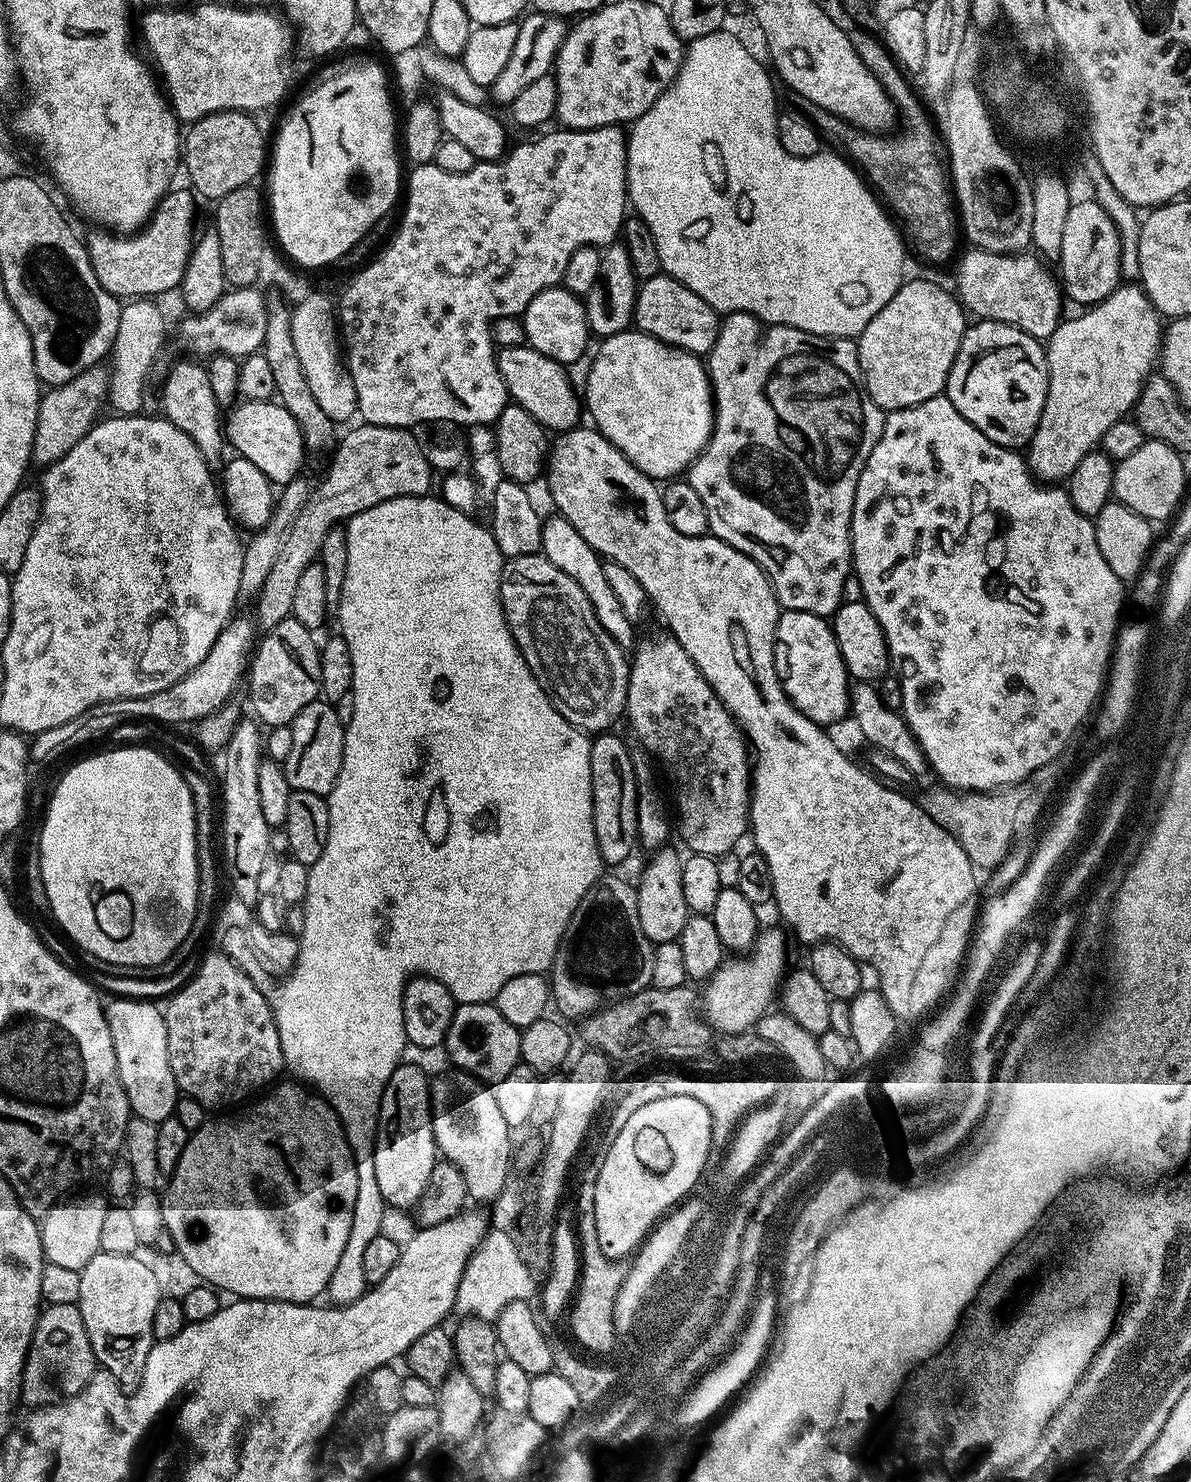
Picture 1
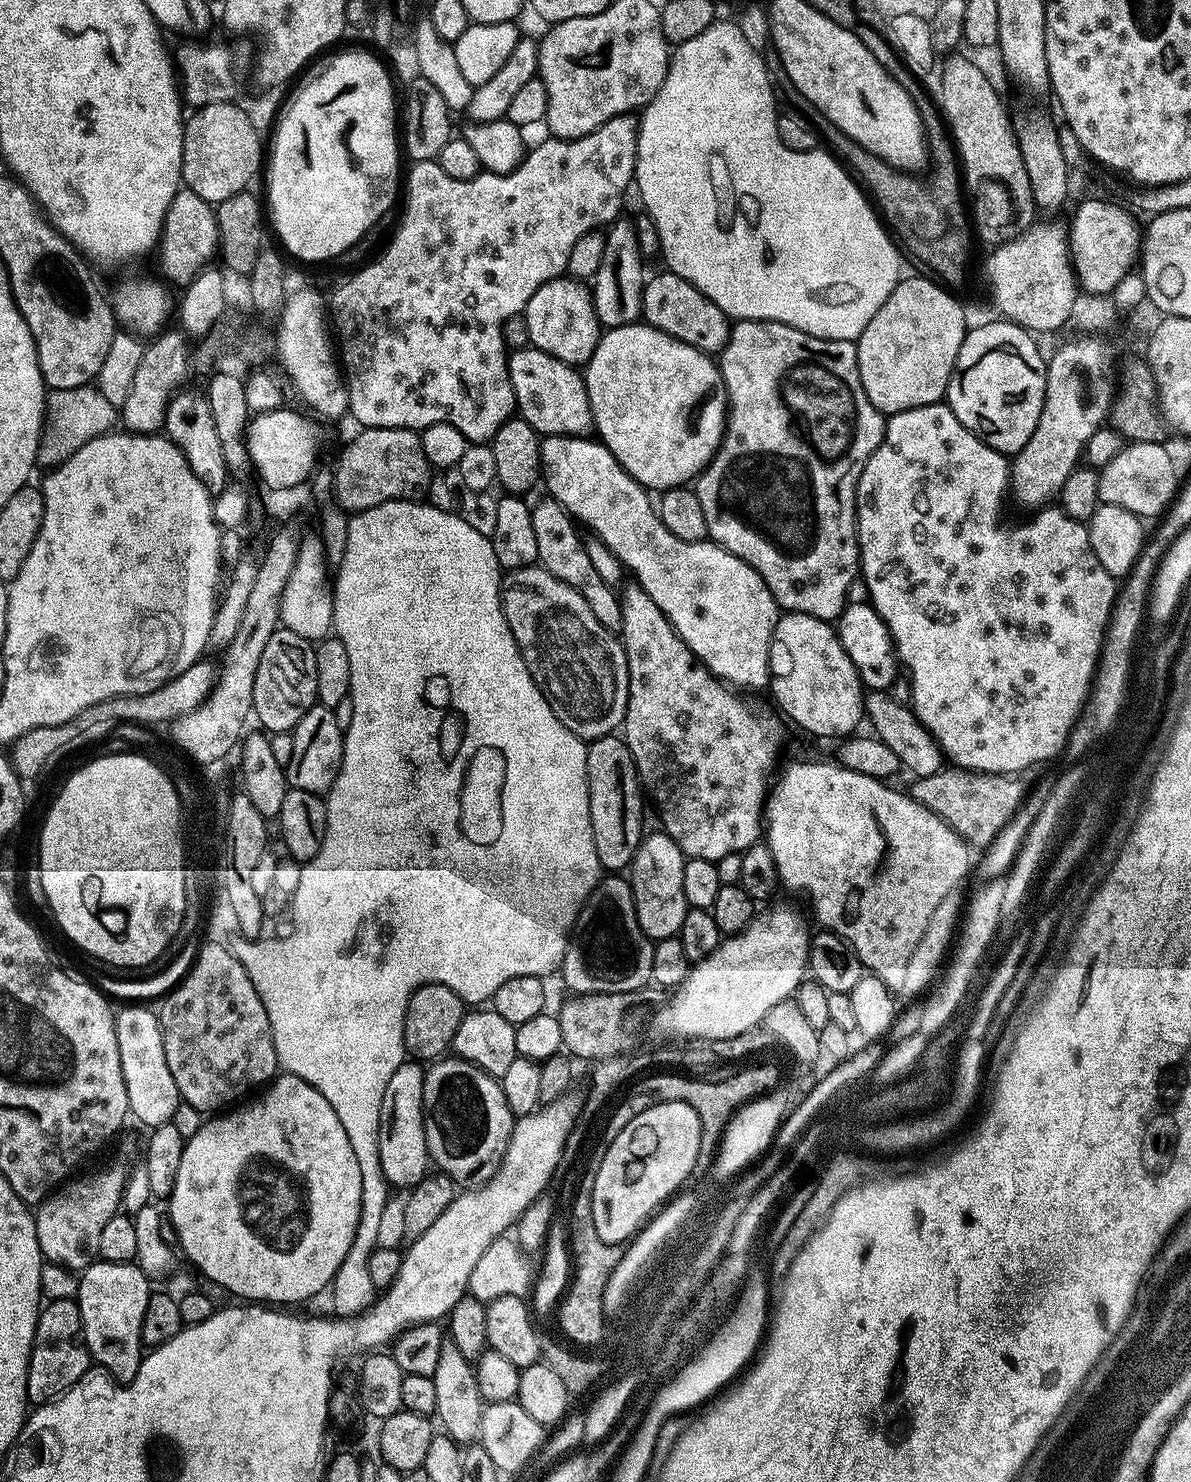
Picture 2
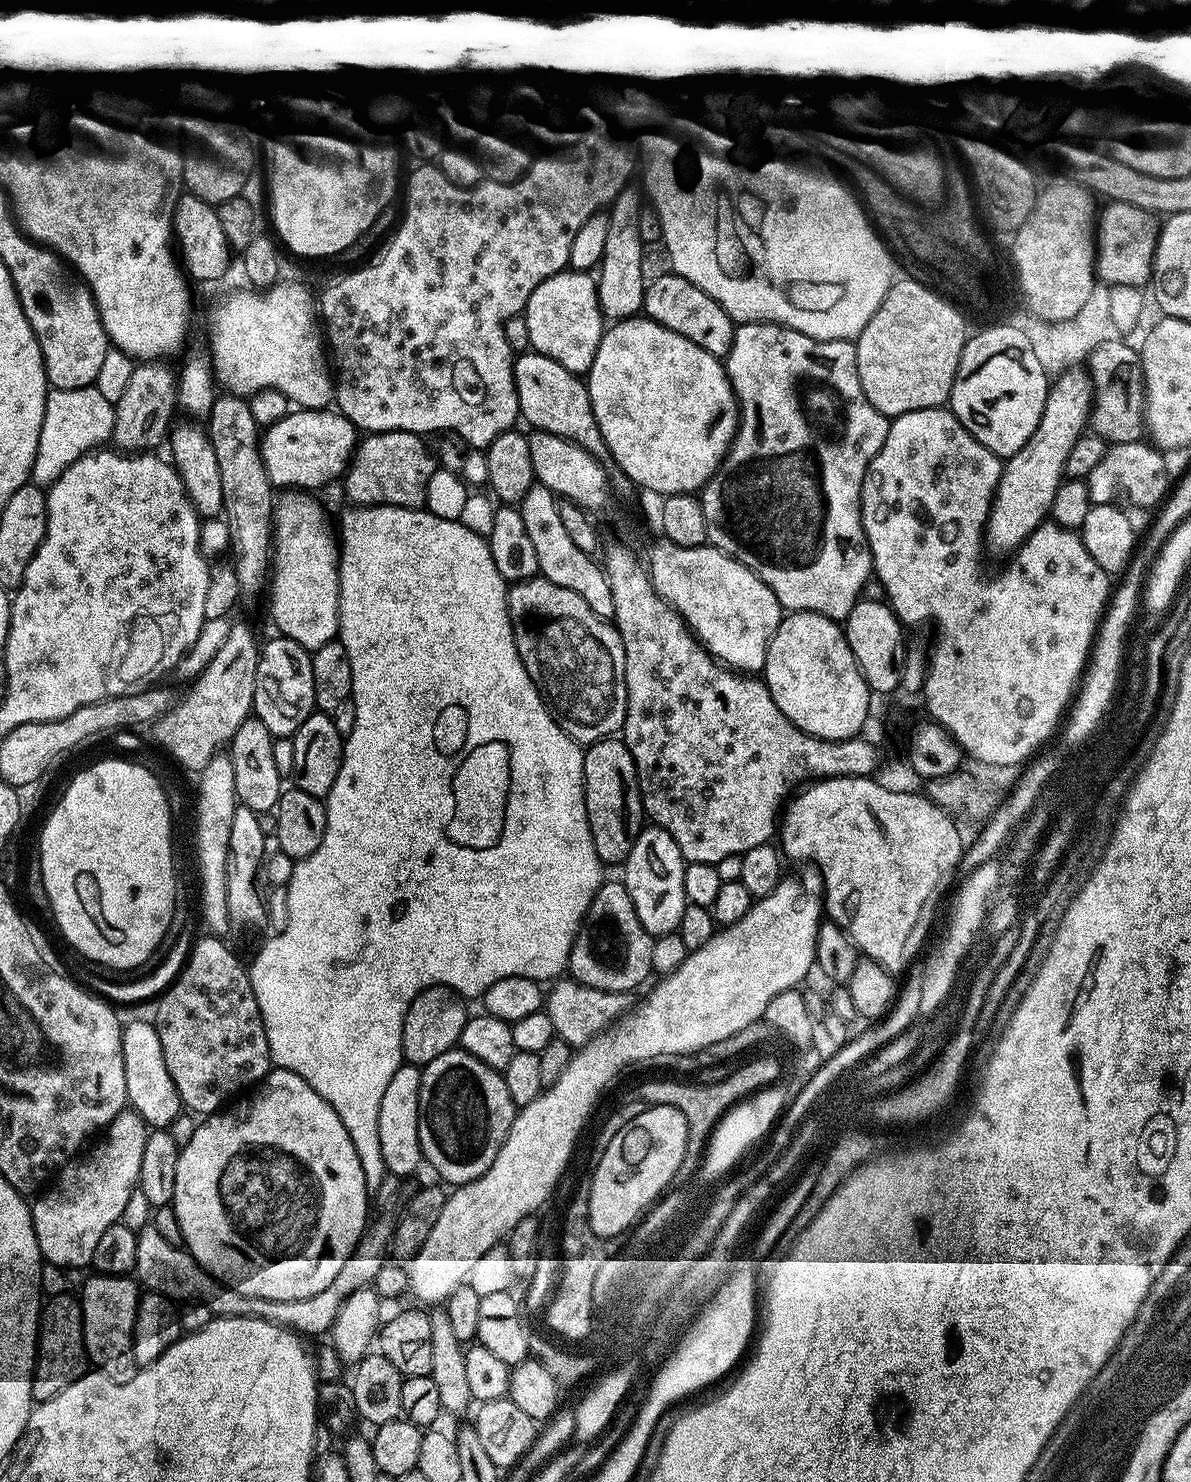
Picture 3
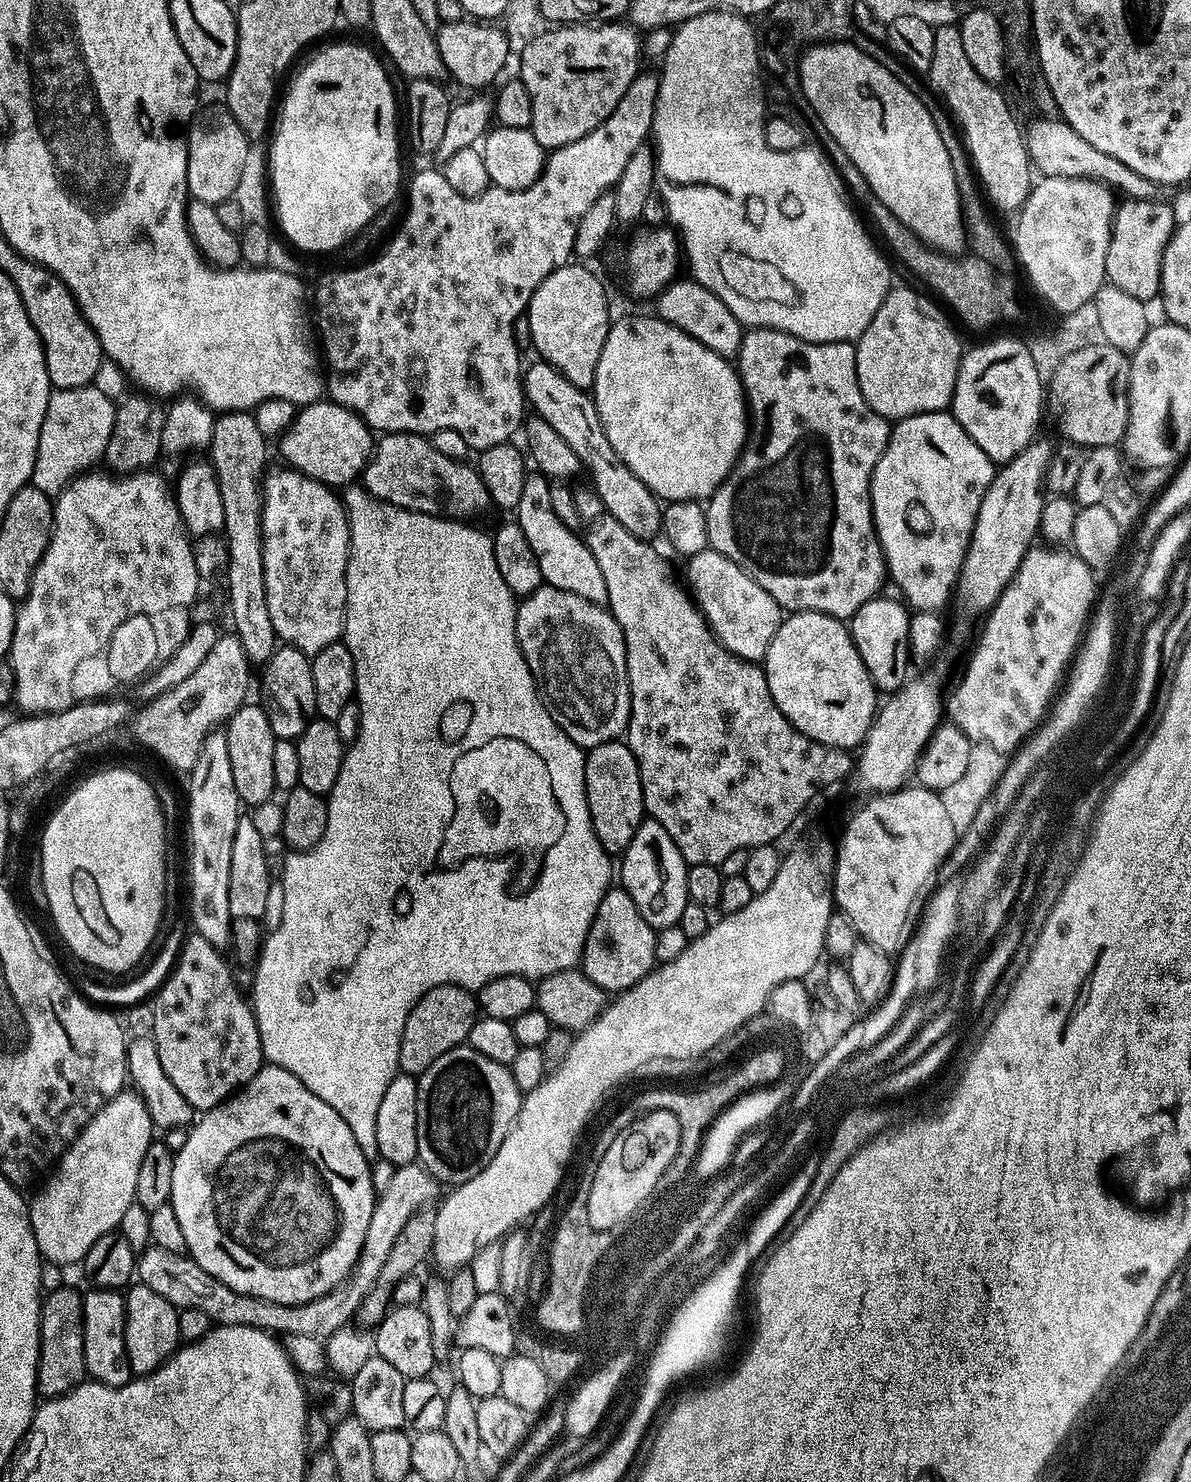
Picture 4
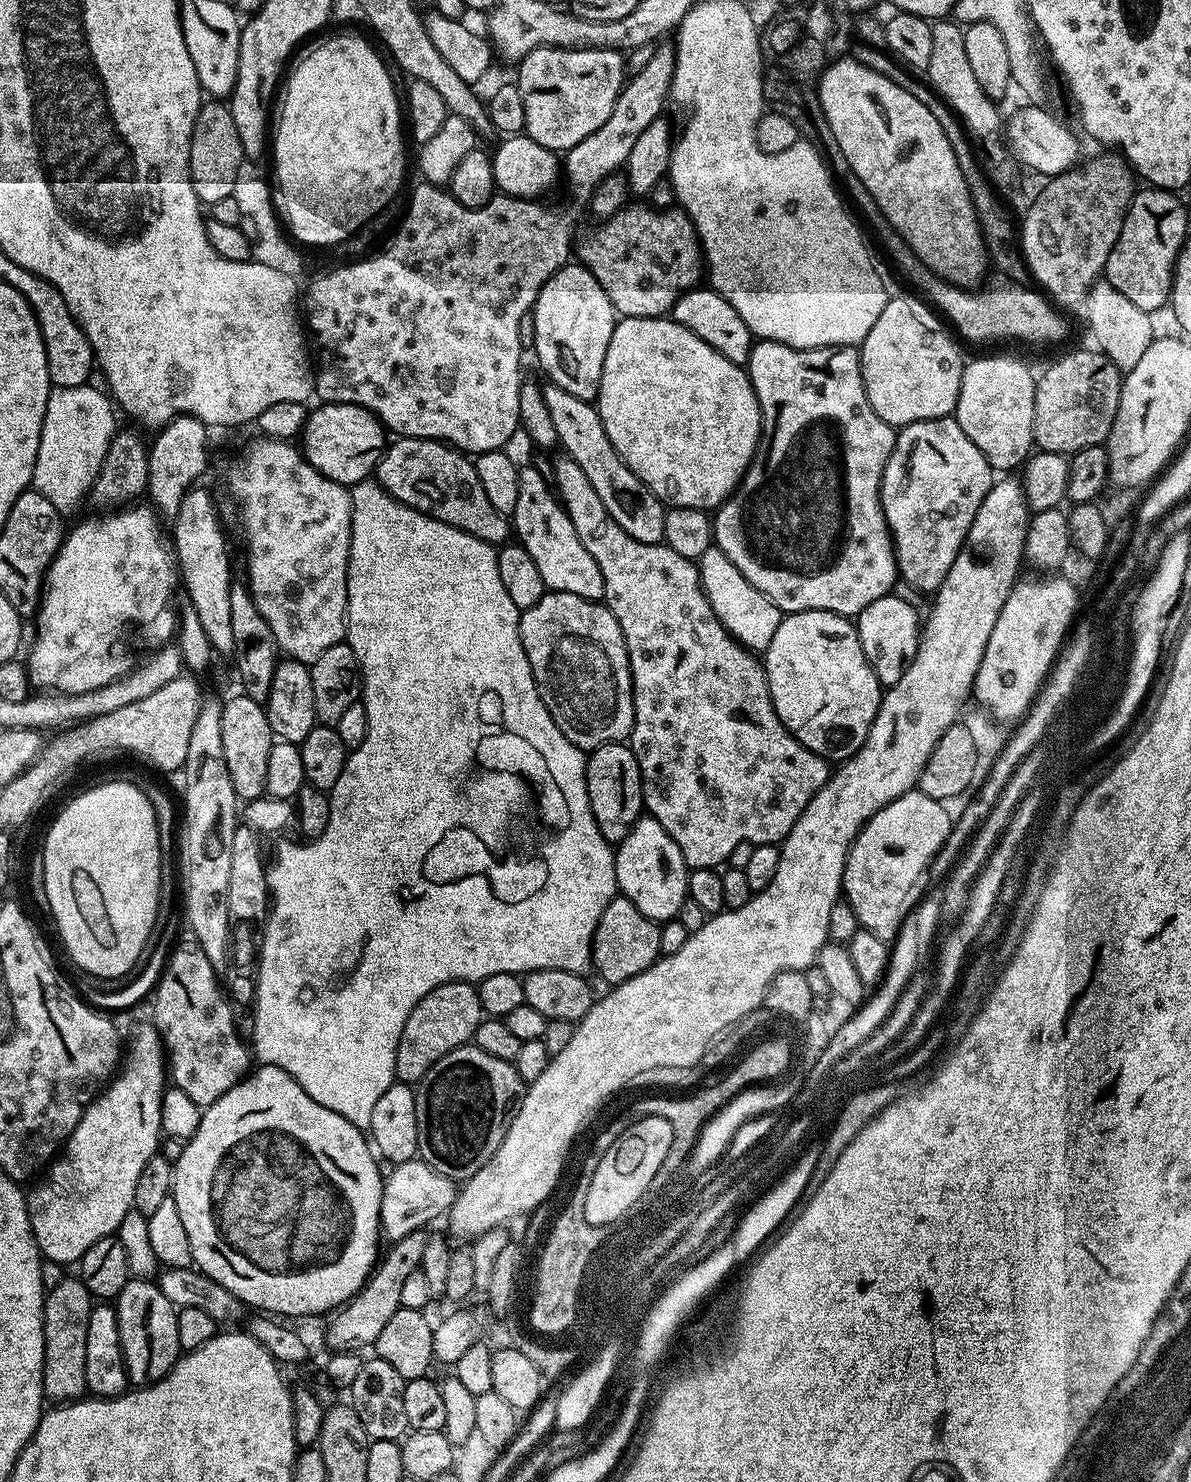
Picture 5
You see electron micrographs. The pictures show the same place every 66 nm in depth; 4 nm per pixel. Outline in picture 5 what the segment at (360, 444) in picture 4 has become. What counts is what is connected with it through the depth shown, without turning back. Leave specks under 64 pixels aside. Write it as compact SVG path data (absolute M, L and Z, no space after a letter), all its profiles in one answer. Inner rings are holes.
M321 403L320 408L312 408L308 414L308 421L304 424L302 433L302 451L304 457L326 478L345 486L358 483L359 480L367 480L376 471L376 464L386 447L386 429L380 420L372 412L367 412L357 404L326 404Z

